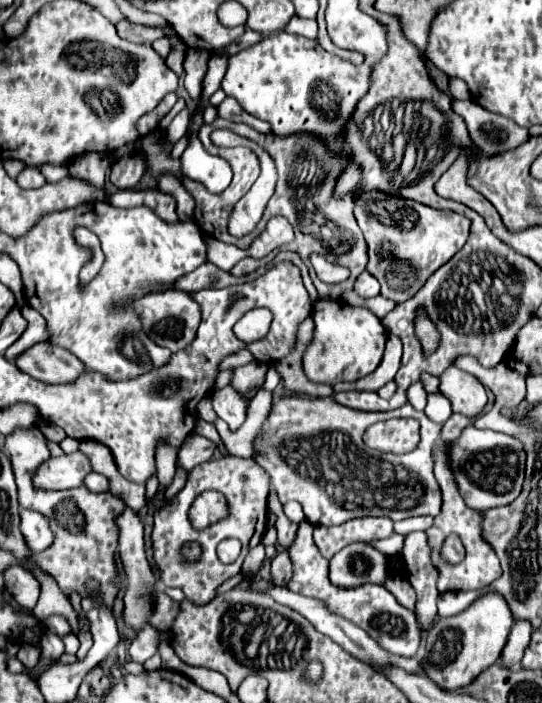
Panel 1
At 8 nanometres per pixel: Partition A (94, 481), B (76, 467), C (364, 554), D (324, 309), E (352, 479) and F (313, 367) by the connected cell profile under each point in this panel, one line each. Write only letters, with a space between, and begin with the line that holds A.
A
B
C
D F
E

